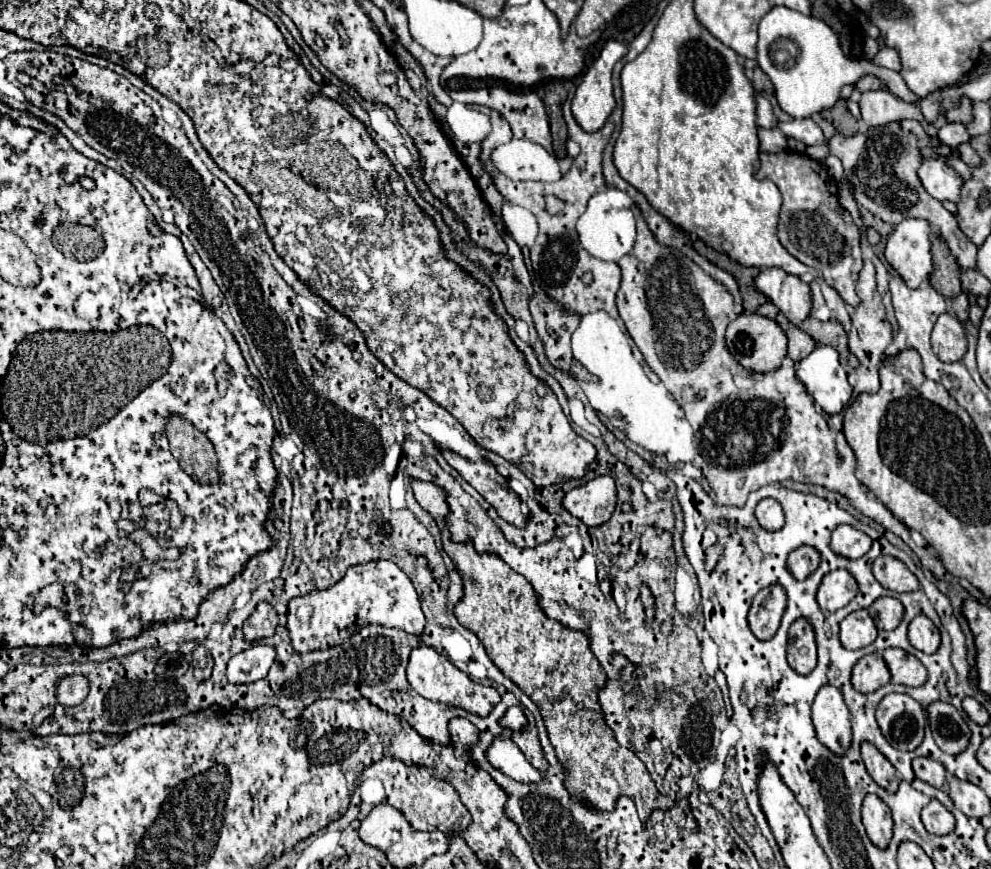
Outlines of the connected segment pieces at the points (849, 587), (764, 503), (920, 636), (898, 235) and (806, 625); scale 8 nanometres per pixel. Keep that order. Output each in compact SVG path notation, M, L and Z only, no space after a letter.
M848 570L828 572L818 590L818 604L824 612L836 612L858 594L858 582Z
M764 498L758 502L756 506L756 518L760 522L762 528L766 530L778 530L784 524L784 512L780 502L776 502L774 498Z
M924 614L916 616L910 622L908 638L910 638L910 644L914 648L918 648L918 650L922 650L926 654L934 654L938 650L938 646L940 646L940 630Z
M906 218L902 224L896 224L884 254L906 286L918 288L934 272L930 252L930 222Z
M798 618L790 626L788 638L788 664L798 674L810 674L816 664L816 642L812 624L806 618Z

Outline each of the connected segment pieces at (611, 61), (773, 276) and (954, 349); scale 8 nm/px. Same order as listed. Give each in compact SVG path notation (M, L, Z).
M610 40L600 58L592 64L592 68L584 74L584 80L582 84L578 86L576 94L574 94L574 100L572 100L572 112L574 112L574 118L578 120L578 124L586 130L586 132L596 132L604 126L604 122L608 120L608 116L612 114L612 110L616 108L616 100L614 100L614 88L612 88L612 68L614 64L624 58L624 54L628 52L628 46L624 42L616 42L616 40Z
M764 268L754 282L756 290L766 294L792 324L800 326L810 316L812 290L798 276L788 274L782 268Z
M942 314L932 330L932 350L942 362L958 362L966 354L966 334L960 320Z

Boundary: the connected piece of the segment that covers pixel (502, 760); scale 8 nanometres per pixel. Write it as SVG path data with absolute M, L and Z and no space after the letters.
M494 738L486 750L486 758L496 770L518 782L542 780L542 774L524 758L512 738Z

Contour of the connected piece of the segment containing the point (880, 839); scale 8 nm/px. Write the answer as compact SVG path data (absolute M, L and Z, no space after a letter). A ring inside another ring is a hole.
M868 794L862 802L862 822L870 840L878 848L886 848L892 836L892 812L888 804L876 794Z

